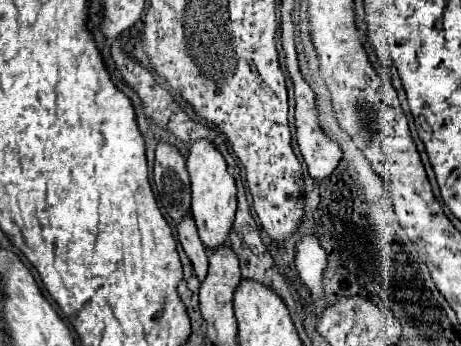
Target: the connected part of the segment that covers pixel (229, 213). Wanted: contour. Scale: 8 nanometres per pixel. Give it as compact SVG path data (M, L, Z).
M197 140L189 148L189 158L187 158L187 170L191 176L191 210L193 218L199 230L199 236L205 244L207 250L215 250L229 240L229 230L235 220L235 210L237 210L237 188L233 176L227 172L227 164L223 156L217 152L217 148L207 142L207 140Z

